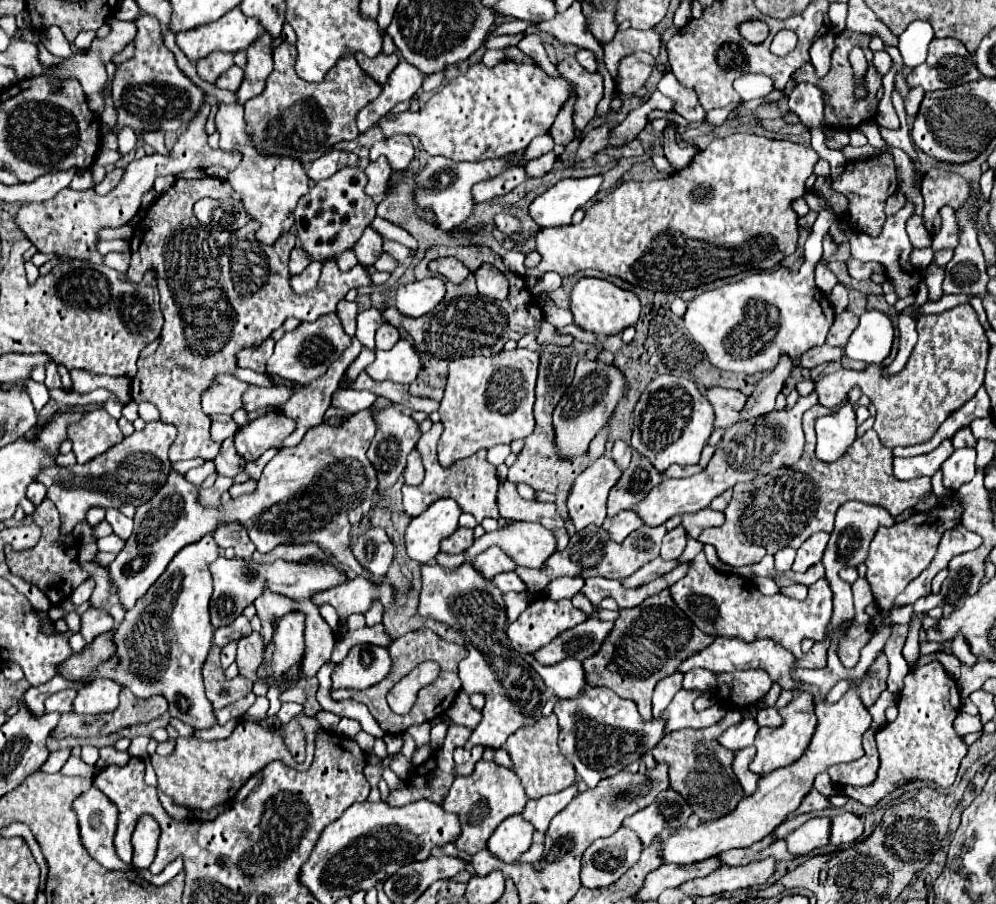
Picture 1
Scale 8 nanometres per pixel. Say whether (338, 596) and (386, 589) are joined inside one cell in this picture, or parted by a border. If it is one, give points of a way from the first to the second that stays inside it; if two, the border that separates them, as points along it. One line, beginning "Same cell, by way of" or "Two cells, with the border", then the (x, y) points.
Same cell, by way of (362, 597)

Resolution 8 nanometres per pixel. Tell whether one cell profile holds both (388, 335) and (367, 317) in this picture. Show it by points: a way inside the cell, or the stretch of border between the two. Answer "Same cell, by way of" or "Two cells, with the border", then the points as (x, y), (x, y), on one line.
Two cells, with the border (375, 349), (376, 330), (378, 330), (378, 328), (380, 328), (380, 326), (382, 326), (382, 324), (384, 324), (385, 321)

